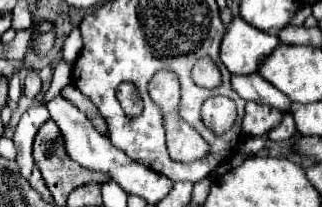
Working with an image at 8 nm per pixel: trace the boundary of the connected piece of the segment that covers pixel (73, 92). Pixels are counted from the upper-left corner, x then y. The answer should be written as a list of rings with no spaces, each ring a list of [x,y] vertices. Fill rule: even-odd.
[[[66,86],[66,88],[62,90],[62,96],[68,98],[70,102],[74,102],[74,104],[92,120],[92,124],[94,124],[94,128],[96,128],[98,132],[106,132],[106,124],[104,124],[100,112],[96,110],[96,106],[94,106],[80,90],[76,90],[76,86]]]

